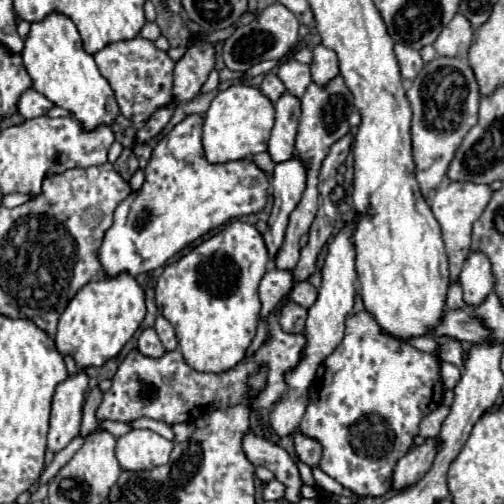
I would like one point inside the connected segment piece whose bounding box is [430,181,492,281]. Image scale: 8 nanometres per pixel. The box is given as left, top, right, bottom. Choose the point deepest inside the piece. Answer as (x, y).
(456, 205)

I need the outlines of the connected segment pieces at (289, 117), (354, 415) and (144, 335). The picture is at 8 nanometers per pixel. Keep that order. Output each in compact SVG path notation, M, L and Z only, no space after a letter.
M284 91L284 95L276 101L276 123L268 141L268 153L274 163L286 161L294 155L296 129L300 119L300 99Z
M360 311L346 319L344 339L334 353L320 365L310 389L310 403L302 417L300 431L322 445L320 469L334 477L342 487L362 497L382 497L392 487L392 471L400 457L408 453L418 435L422 417L442 403L444 387L440 381L440 363L434 355L422 353L408 343L398 343L384 335L370 313Z
M146 327L140 333L140 337L138 337L138 349L144 355L148 355L148 357L162 357L166 353L166 349L162 347L162 343L160 343L154 327Z

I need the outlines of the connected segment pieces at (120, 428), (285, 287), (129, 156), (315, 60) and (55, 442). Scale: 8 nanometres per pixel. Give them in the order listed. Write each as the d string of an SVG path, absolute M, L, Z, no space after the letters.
M110 419L100 421L100 427L102 427L102 429L106 429L106 431L110 431L114 437L120 437L120 435L124 435L126 431L130 431L130 429L128 429L128 425L124 425L122 421L110 421Z
M270 269L260 281L260 301L262 301L262 319L268 319L268 313L282 303L282 299L290 293L294 281L292 271Z
M124 147L114 165L116 165L116 171L118 171L126 181L130 181L132 173L138 169L138 159L136 159L136 155L134 155L134 151L132 151L130 147Z
M316 45L312 49L312 63L310 63L310 71L312 71L312 81L318 85L328 83L332 77L336 77L338 71L338 59L336 53L324 45Z
M78 369L78 373L68 375L62 383L56 385L56 393L52 399L50 431L48 431L50 451L58 453L78 435L86 387L88 387L88 375L84 369Z

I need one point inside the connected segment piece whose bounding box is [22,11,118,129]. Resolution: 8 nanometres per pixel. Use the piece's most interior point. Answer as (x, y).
(53, 55)

